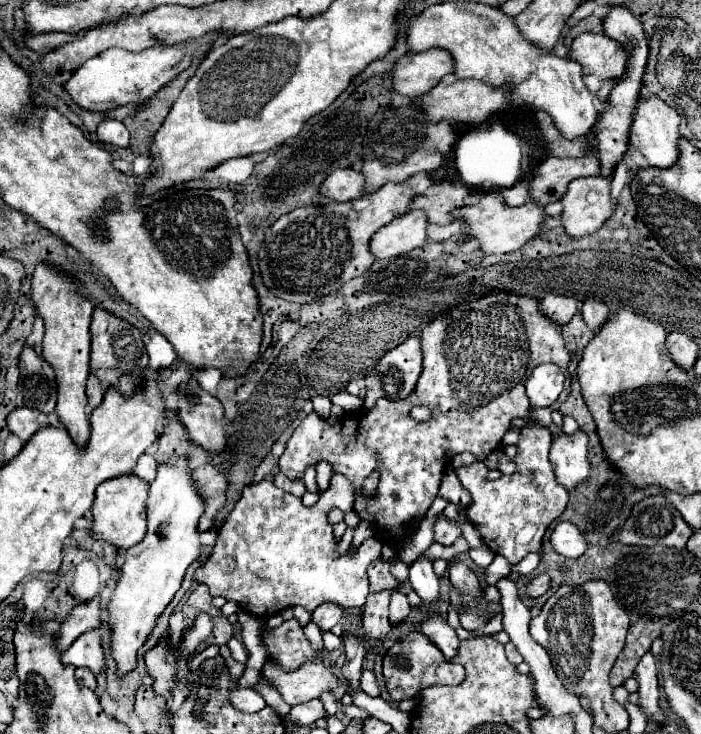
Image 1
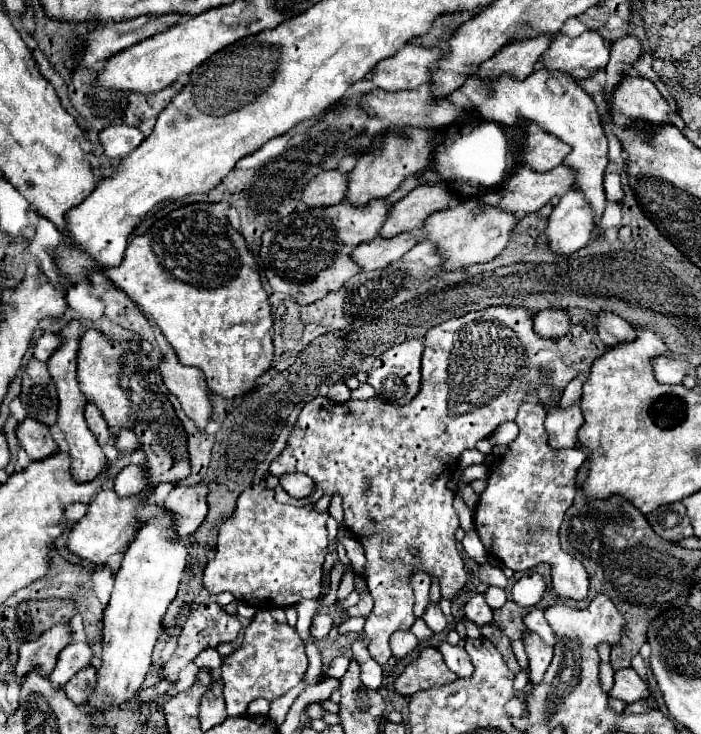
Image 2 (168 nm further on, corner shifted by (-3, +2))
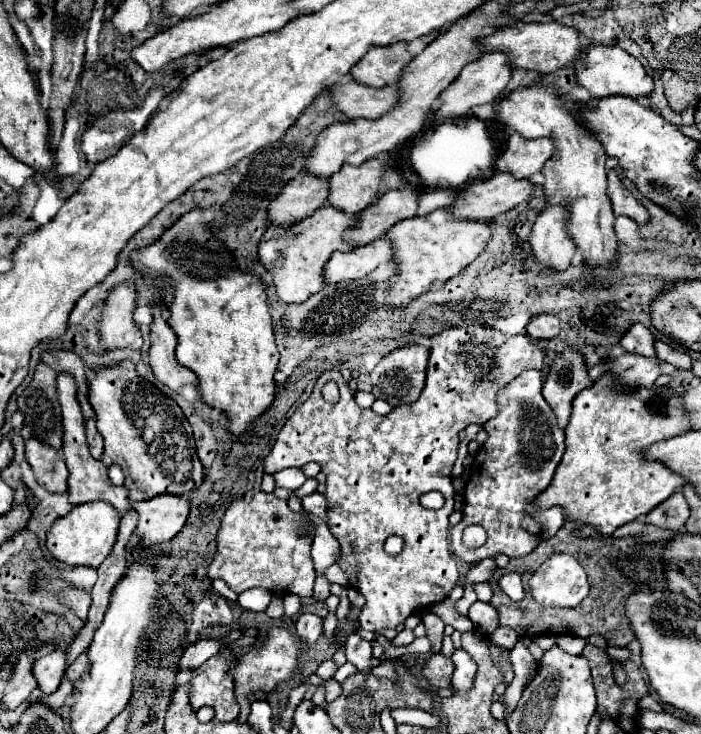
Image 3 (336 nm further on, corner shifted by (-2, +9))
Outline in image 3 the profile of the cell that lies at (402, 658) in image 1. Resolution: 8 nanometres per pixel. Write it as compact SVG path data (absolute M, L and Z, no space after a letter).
M437 653L437 655L431 655L431 659L423 665L421 673L433 687L451 687L453 663L443 653Z

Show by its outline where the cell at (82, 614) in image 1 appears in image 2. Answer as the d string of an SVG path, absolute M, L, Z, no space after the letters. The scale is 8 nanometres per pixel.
M58 624L52 630L44 632L34 642L24 642L20 646L20 660L16 664L16 682L22 684L28 672L38 670L42 676L50 676L56 666L60 650L70 642L70 626Z

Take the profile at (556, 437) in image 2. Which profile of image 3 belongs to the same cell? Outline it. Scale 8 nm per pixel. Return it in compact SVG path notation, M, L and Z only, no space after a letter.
M565 349L561 355L557 355L543 385L543 397L553 409L561 429L565 429L569 423L575 395L591 385L593 381L587 375L587 367L579 351Z

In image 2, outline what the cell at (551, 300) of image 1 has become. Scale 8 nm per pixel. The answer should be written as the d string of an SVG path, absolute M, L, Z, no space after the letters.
M542 310L542 314L534 316L534 332L540 338L558 340L568 334L570 318L566 310Z

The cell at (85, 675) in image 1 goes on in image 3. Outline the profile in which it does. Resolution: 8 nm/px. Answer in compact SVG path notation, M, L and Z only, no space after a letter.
M81 653L69 667L67 667L67 673L65 677L71 681L71 683L77 683L81 679L81 675L89 669L89 661L87 661L87 653Z

